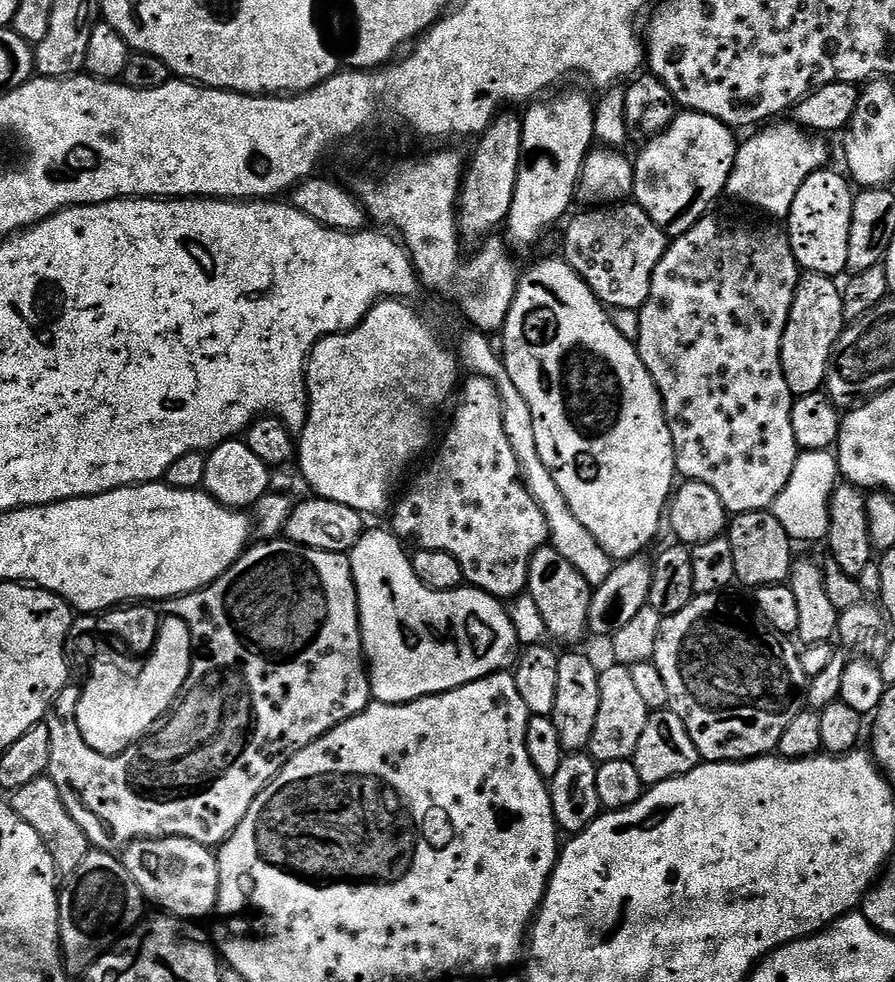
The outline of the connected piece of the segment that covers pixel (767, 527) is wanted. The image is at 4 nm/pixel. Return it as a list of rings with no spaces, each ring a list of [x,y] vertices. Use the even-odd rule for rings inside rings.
[[[771,511],[742,512],[731,517],[726,529],[730,550],[734,550],[736,580],[749,590],[764,588],[767,584],[783,584],[792,575],[792,547],[794,541],[782,530],[782,522]]]

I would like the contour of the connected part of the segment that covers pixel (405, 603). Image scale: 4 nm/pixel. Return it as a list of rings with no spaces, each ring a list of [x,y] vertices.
[[[368,530],[350,553],[373,701],[408,704],[503,671],[518,650],[509,609],[480,588],[461,586],[449,592],[427,588],[414,574],[403,547],[391,531]]]

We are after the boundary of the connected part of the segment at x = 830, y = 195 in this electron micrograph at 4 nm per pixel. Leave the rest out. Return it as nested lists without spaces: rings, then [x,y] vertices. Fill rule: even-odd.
[[[828,171],[810,174],[810,178],[802,182],[798,194],[794,194],[790,214],[786,217],[786,231],[794,258],[804,272],[817,272],[836,278],[848,266],[854,188],[843,175],[840,177],[838,173]]]

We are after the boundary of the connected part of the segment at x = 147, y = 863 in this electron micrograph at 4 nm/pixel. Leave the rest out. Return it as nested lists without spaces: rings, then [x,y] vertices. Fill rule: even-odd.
[[[158,838],[134,840],[123,851],[126,870],[144,893],[145,901],[161,904],[169,917],[185,922],[197,922],[215,913],[220,871],[218,859],[209,845],[186,838]]]

